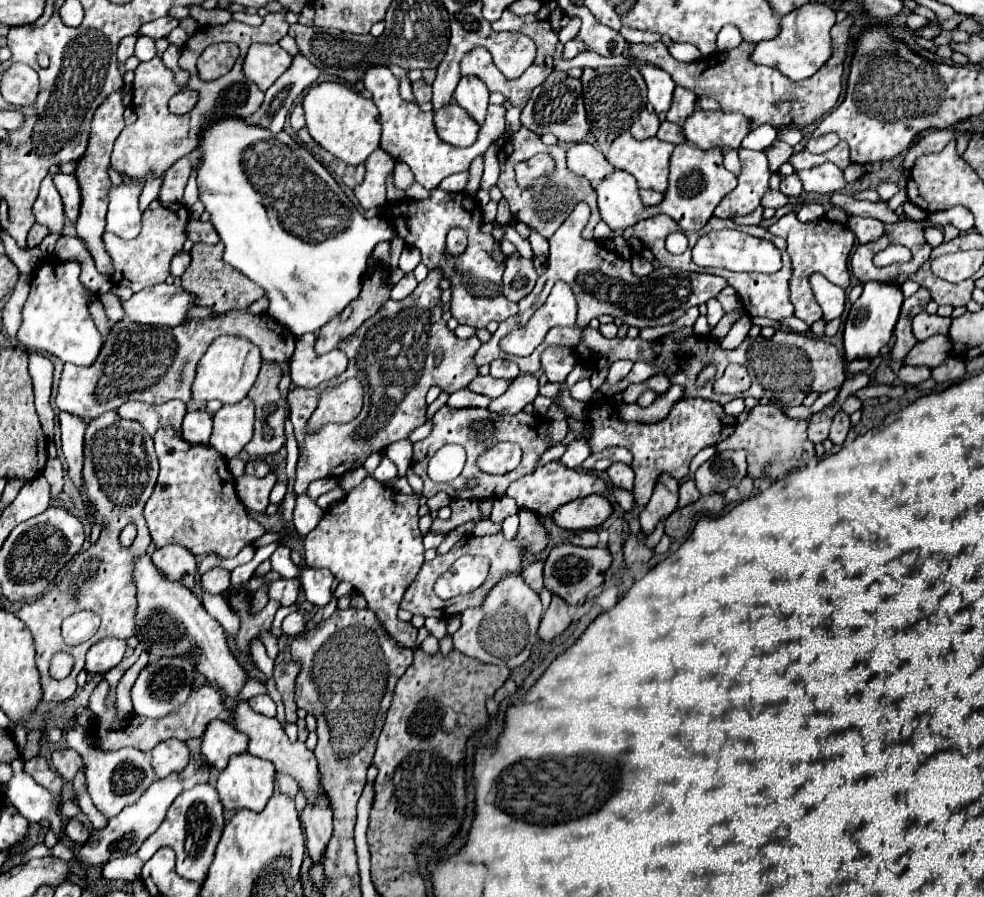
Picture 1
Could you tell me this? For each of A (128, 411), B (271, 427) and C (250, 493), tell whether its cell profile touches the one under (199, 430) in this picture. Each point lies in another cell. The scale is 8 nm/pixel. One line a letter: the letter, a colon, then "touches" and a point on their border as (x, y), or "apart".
A: touches (181, 424)
B: apart
C: apart

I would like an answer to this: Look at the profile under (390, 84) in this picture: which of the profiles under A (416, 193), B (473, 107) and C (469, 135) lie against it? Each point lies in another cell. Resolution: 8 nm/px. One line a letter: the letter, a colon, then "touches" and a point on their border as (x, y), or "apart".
A: touches (422, 186)
B: touches (485, 115)
C: touches (451, 143)

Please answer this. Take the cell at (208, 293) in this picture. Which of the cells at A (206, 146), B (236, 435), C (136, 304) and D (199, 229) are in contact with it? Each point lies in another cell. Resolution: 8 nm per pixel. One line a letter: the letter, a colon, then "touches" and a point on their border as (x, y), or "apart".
A: touches (240, 271)
B: apart
C: touches (191, 293)
D: touches (206, 243)

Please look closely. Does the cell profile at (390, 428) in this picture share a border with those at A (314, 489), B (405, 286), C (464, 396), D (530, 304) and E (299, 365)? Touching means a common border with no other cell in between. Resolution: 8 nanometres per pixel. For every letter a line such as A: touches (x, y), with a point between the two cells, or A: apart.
A: touches (320, 478)
B: touches (406, 296)
C: touches (459, 389)
D: touches (472, 357)
E: touches (332, 378)

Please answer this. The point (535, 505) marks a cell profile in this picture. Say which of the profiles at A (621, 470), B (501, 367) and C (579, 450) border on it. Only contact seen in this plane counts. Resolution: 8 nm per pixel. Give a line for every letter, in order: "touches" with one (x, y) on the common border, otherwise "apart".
A: touches (619, 487)
B: apart
C: touches (568, 466)

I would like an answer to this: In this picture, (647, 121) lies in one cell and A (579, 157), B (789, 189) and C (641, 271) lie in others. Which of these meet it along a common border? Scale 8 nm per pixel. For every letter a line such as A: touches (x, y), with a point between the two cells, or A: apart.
A: apart
B: apart
C: apart

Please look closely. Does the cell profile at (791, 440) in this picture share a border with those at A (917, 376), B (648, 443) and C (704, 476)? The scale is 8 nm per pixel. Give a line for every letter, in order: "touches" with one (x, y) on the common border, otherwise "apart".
A: apart
B: touches (729, 435)
C: touches (738, 448)

